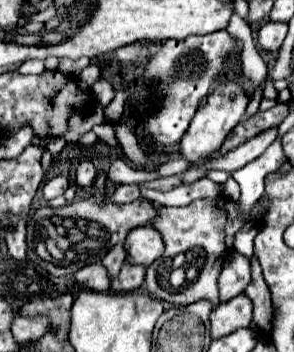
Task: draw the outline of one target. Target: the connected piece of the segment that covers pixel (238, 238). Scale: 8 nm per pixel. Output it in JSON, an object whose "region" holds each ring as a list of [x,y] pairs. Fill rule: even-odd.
{"region":[[[257,225],[243,227],[243,233],[239,231],[235,235],[235,251],[245,253],[245,255],[253,255],[253,239],[255,239],[257,233],[259,233],[259,227]]]}

